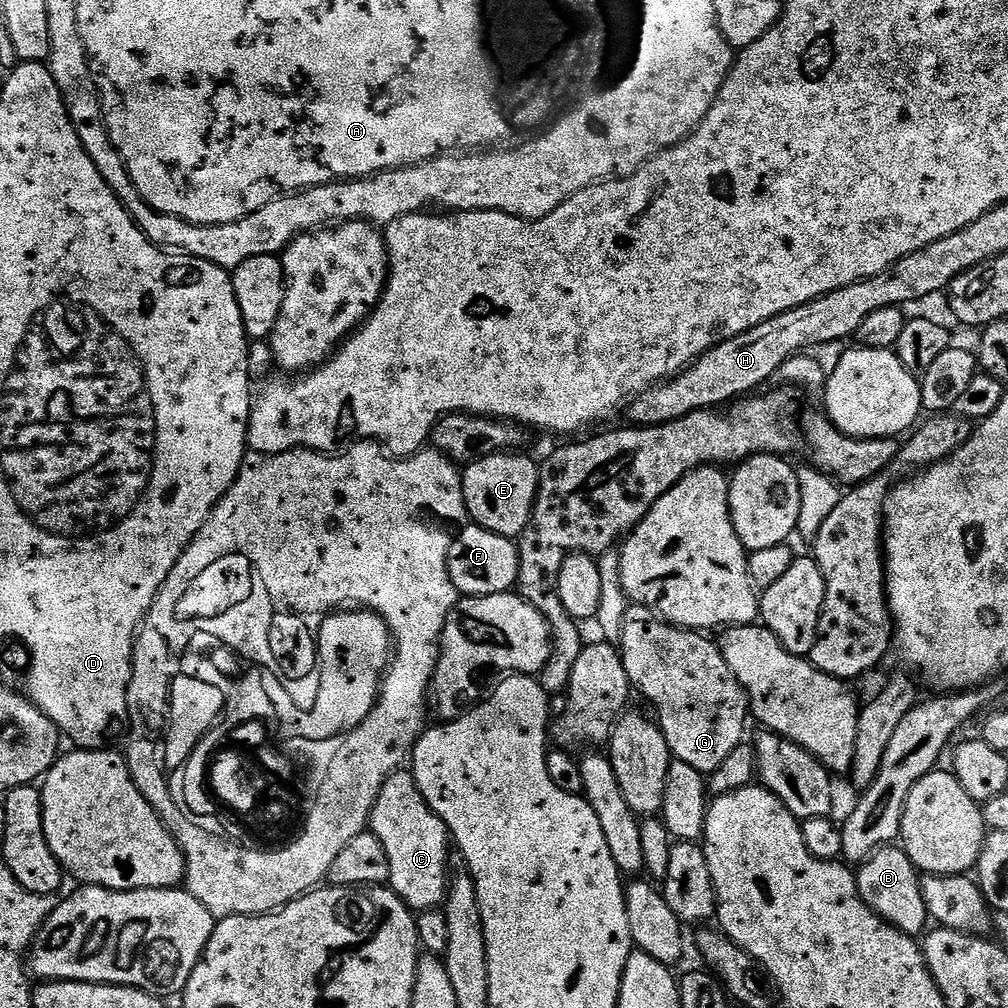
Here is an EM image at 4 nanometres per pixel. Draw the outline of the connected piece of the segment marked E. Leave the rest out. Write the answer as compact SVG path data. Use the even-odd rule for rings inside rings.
M497 454L473 460L463 469L464 497L471 523L499 536L518 538L526 530L540 489L539 463L520 454Z

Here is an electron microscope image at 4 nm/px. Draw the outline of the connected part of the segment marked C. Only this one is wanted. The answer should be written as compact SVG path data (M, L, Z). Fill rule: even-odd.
M393 771L384 782L372 807L370 831L382 842L390 862L387 887L413 913L419 914L440 908L448 894L450 833L442 818L435 816L422 798L411 771L400 771Z

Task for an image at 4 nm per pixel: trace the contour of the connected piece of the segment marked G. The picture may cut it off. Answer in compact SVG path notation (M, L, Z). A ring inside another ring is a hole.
M632 604L626 610L618 651L633 689L637 693L641 692L656 707L655 719L673 757L686 762L686 766L694 766L694 770L711 774L718 770L718 766L722 766L722 762L726 762L726 758L730 758L730 754L734 754L737 746L745 743L744 727L748 720L750 724L750 709L748 693L738 678L734 678L730 666L726 666L726 658L720 652L719 643L712 641L711 644L704 636L707 635L668 623L663 616L646 606Z

